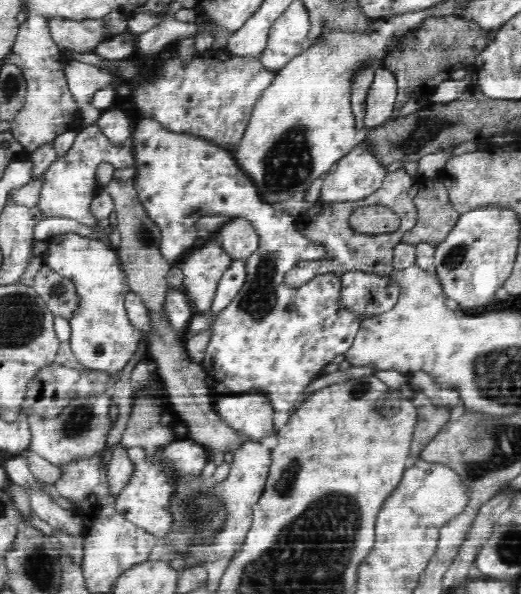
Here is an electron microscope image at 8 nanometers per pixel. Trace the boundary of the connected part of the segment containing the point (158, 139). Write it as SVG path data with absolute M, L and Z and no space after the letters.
M144 116L142 122L136 126L134 130L134 148L135 148L135 168L138 168L138 176L134 176L135 179L135 189L137 190L138 198L140 205L142 205L147 211L146 214L150 220L154 221L154 224L159 228L159 234L161 234L161 243L159 246L161 255L171 263L179 262L182 259L183 255L186 255L188 248L192 248L196 242L198 242L198 227L196 222L202 218L202 216L208 216L213 214L224 214L229 217L244 217L251 221L252 226L256 229L256 232L259 236L259 246L258 250L246 258L246 282L242 287L242 290L234 297L234 300L226 307L224 310L221 310L219 313L210 315L209 317L194 314L188 323L187 330L188 335L195 335L202 330L212 330L212 338L205 351L204 370L218 382L226 384L232 392L258 392L258 394L266 394L265 398L268 398L269 402L272 403L272 408L276 412L288 412L294 408L294 404L300 400L304 388L316 378L316 376L321 376L324 371L324 367L327 364L330 364L338 354L345 354L346 350L352 346L353 341L355 340L356 333L361 327L362 315L356 313L354 309L346 307L342 304L342 299L340 299L340 294L342 294L343 283L341 280L341 275L336 273L324 273L320 276L315 276L306 282L304 286L298 288L292 288L289 285L283 283L286 273L293 267L296 266L300 261L304 260L316 260L317 258L322 258L325 256L325 248L321 246L320 243L313 243L308 237L299 231L295 226L295 219L292 215L287 213L285 210L282 210L280 207L268 205L268 202L264 201L260 197L259 189L256 188L254 181L247 176L247 173L239 167L238 161L235 160L235 157L229 153L226 149L221 149L218 145L211 144L206 140L200 140L200 137L187 136L186 133L174 134L167 129L164 129L160 125L159 121L156 121L152 118Z

